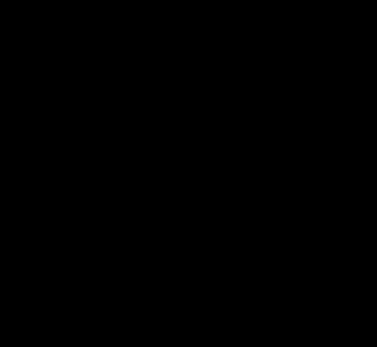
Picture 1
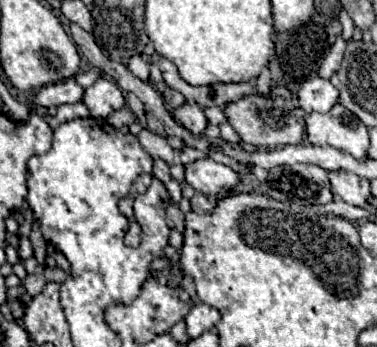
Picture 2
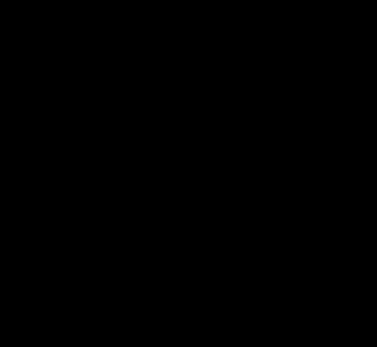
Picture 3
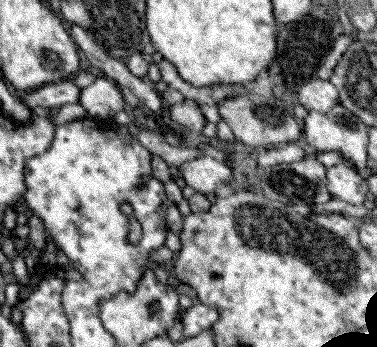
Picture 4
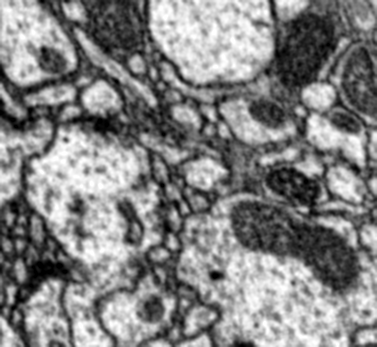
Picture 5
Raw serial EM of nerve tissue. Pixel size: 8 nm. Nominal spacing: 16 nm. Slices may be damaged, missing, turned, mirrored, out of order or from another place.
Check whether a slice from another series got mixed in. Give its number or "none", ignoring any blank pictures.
none

